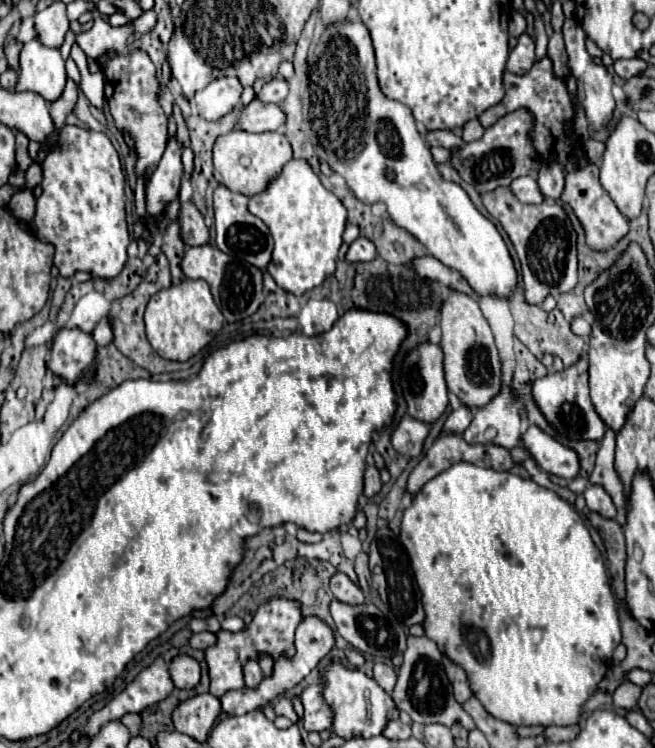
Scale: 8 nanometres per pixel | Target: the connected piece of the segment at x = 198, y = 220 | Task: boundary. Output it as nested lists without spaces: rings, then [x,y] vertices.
[[[193,202],[183,204],[181,208],[181,238],[185,244],[189,246],[203,246],[209,242],[209,230],[203,222],[201,212],[197,210],[197,206]]]

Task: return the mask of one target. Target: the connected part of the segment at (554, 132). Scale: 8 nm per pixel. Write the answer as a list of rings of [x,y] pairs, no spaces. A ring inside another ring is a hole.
[[[545,56],[541,60],[535,60],[533,68],[521,76],[505,72],[503,74],[503,88],[505,88],[505,98],[499,104],[487,108],[479,116],[479,122],[484,128],[488,128],[509,112],[515,112],[519,108],[529,110],[535,116],[535,126],[531,130],[531,136],[535,140],[539,138],[539,148],[535,148],[535,152],[545,162],[559,162],[561,164],[561,168],[565,172],[565,190],[561,194],[561,200],[571,206],[573,214],[581,222],[581,226],[585,230],[587,246],[597,250],[597,252],[605,252],[611,246],[615,246],[621,238],[625,238],[629,234],[629,222],[617,210],[617,206],[613,204],[609,194],[603,190],[603,186],[599,182],[599,166],[591,164],[587,158],[583,158],[585,156],[583,146],[573,132],[575,100],[571,98],[565,80],[561,80],[553,74],[551,58]]]

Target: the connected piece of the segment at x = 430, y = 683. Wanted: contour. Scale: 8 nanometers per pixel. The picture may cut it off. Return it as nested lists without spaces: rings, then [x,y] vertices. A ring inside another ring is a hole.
[[[407,636],[407,648],[403,652],[403,664],[397,672],[397,684],[391,692],[391,698],[399,710],[407,712],[413,718],[413,722],[419,722],[419,724],[439,722],[445,726],[453,726],[457,722],[463,728],[473,730],[475,724],[473,724],[471,716],[463,710],[461,704],[457,704],[453,690],[449,688],[449,680],[445,676],[441,658],[443,656],[441,656],[437,644],[433,644],[433,640],[429,640],[427,636],[421,636],[421,638]]]

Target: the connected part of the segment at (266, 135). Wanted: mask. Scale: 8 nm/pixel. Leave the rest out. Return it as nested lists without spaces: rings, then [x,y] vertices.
[[[233,130],[215,140],[213,146],[213,166],[217,180],[227,186],[231,192],[243,196],[261,194],[271,180],[275,180],[283,166],[291,160],[291,146],[283,132],[263,132],[249,134],[243,130]]]

